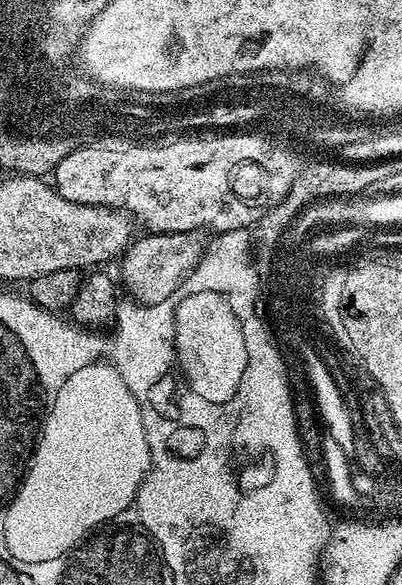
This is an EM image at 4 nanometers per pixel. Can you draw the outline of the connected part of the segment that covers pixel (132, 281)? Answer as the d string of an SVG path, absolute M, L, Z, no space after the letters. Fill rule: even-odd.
M187 231L186 233L162 233L161 235L155 233L144 233L144 236L140 236L135 238L131 243L128 244L128 247L124 251L122 258L119 260L120 263L120 275L119 278L122 280L124 278L124 283L128 286L128 291L133 295L134 298L138 299L142 302L142 305L151 305L154 303L161 303L164 299L173 298L181 290L182 284L187 280L188 276L192 274L193 271L196 270L196 265L200 261L200 256L204 254L206 250L205 240L200 240L201 236L194 231Z

